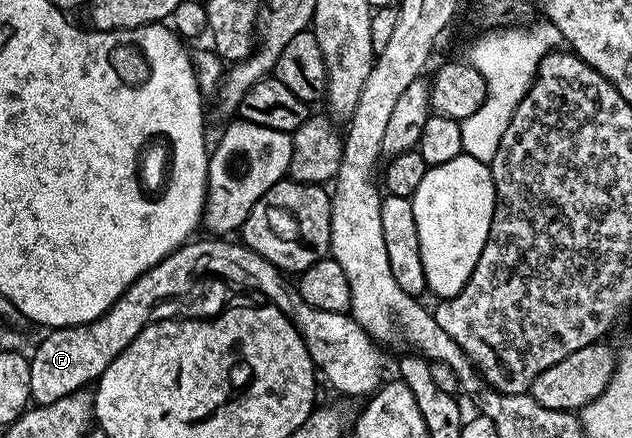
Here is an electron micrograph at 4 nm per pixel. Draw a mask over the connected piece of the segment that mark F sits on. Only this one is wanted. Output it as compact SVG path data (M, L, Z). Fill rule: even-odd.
M189 239L184 242L180 248L176 249L170 255L166 255L158 262L150 272L143 273L134 284L129 287L122 296L111 306L107 312L98 320L91 321L86 325L67 325L66 328L49 330L46 337L39 343L34 353L30 355L30 399L40 407L57 402L58 399L65 398L66 395L79 392L86 386L99 380L100 376L105 373L106 367L118 357L122 350L130 345L146 326L156 321L156 315L164 315L168 311L158 309L158 304L164 299L173 299L178 297L196 297L196 285L204 277L220 275L220 280L229 286L237 285L240 289L253 289L256 293L261 293L263 300L269 305L275 305L281 309L284 314L292 320L300 337L304 340L304 346L308 348L308 354L312 364L316 366L319 376L324 377L340 393L345 393L348 397L367 398L376 392L382 384L384 373L384 361L380 358L377 346L374 344L368 332L361 327L355 319L348 313L339 313L338 311L318 311L318 307L310 307L306 299L302 299L299 288L292 285L287 276L270 259L262 259L258 251L246 247L236 239L208 239L212 241L196 241Z

